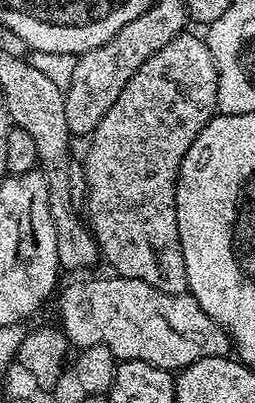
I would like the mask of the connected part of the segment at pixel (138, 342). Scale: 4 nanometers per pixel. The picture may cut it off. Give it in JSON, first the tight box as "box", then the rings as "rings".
{"box":[58,277,230,373],"rings":[[[123,277],[111,278],[72,283],[64,292],[63,290],[59,292],[61,295],[58,326],[73,348],[105,346],[117,360],[146,361],[150,365],[173,373],[179,372],[199,359],[229,354],[230,340],[227,331],[209,317],[206,309],[202,309],[202,305],[198,305],[198,301],[190,293],[183,295],[162,293],[146,285],[146,281]]]}

